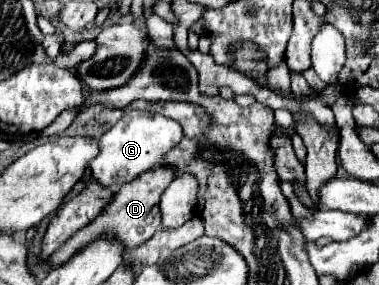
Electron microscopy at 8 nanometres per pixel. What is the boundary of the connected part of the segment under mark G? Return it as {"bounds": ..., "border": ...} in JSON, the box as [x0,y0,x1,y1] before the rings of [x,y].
{"bounds":[89,108,183,190],"border":[[[127,108],[125,116],[101,136],[101,152],[93,158],[89,170],[97,182],[117,190],[139,174],[159,166],[163,158],[183,140],[183,136],[183,128],[179,126],[179,122],[173,122],[173,118]]]}

